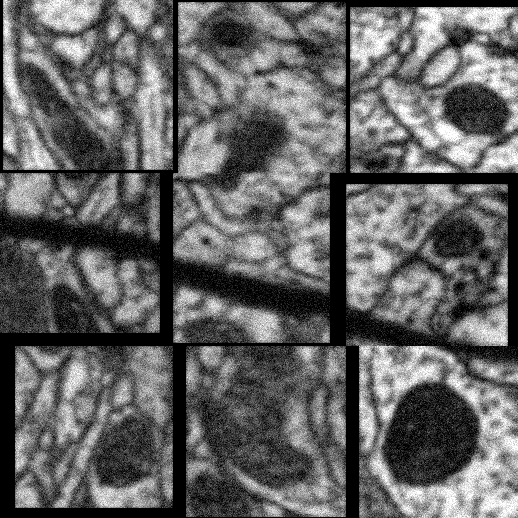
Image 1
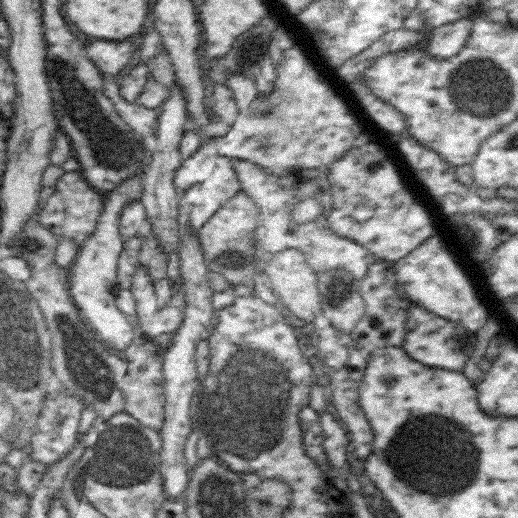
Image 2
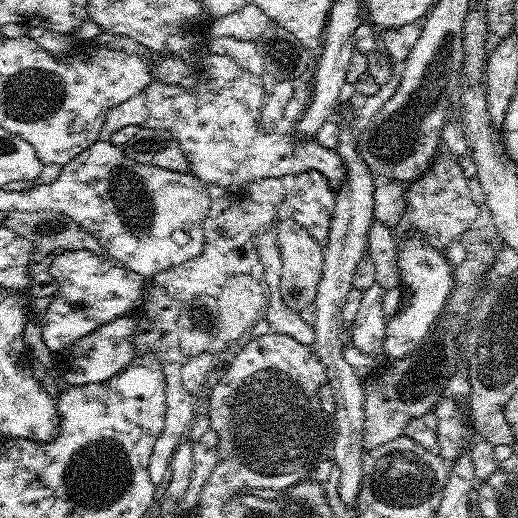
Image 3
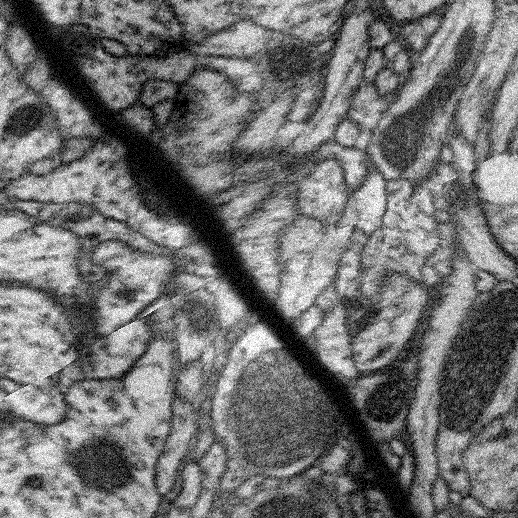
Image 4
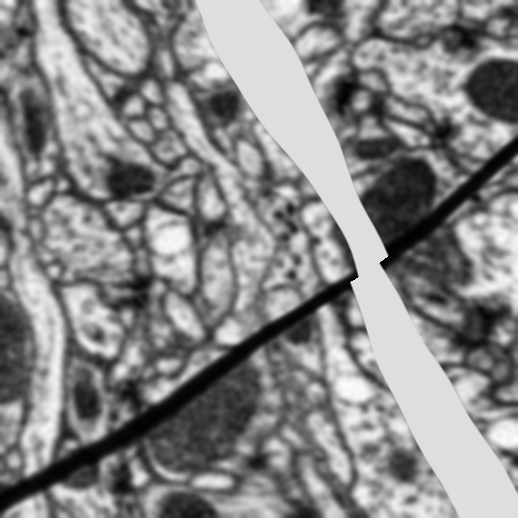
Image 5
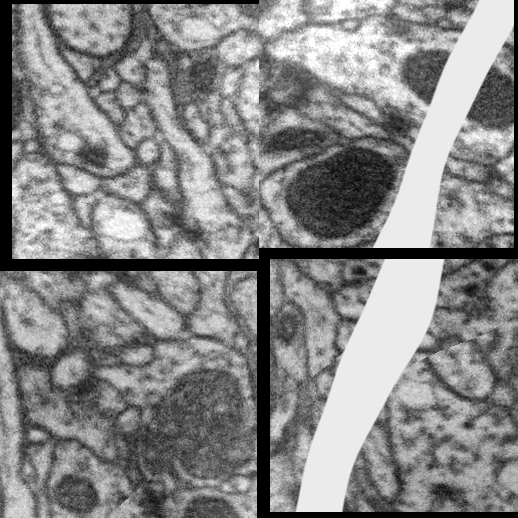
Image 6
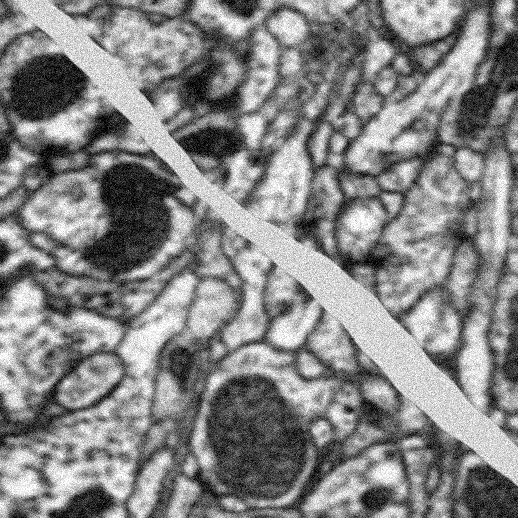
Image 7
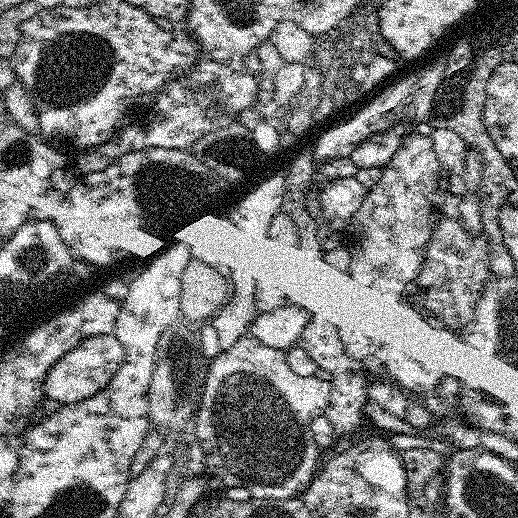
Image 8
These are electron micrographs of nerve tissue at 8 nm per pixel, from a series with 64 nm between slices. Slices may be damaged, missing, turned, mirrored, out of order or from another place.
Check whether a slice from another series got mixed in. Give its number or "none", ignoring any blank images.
none

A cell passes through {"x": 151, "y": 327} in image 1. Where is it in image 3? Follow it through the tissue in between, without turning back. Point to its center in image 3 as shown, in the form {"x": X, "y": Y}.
{"x": 311, "y": 203}

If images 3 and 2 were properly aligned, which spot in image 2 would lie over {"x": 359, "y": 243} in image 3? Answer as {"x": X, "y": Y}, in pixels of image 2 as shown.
{"x": 155, "y": 244}

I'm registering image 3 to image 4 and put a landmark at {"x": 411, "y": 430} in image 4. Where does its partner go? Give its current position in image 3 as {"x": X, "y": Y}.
{"x": 449, "y": 403}

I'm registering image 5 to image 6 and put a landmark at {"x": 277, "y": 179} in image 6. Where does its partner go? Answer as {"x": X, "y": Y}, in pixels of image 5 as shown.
{"x": 317, "y": 207}

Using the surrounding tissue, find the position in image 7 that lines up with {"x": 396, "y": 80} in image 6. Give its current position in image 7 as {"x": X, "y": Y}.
{"x": 89, "y": 91}

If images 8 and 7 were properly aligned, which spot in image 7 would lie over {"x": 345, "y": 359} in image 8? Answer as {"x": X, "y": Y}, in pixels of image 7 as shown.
{"x": 346, "y": 361}

